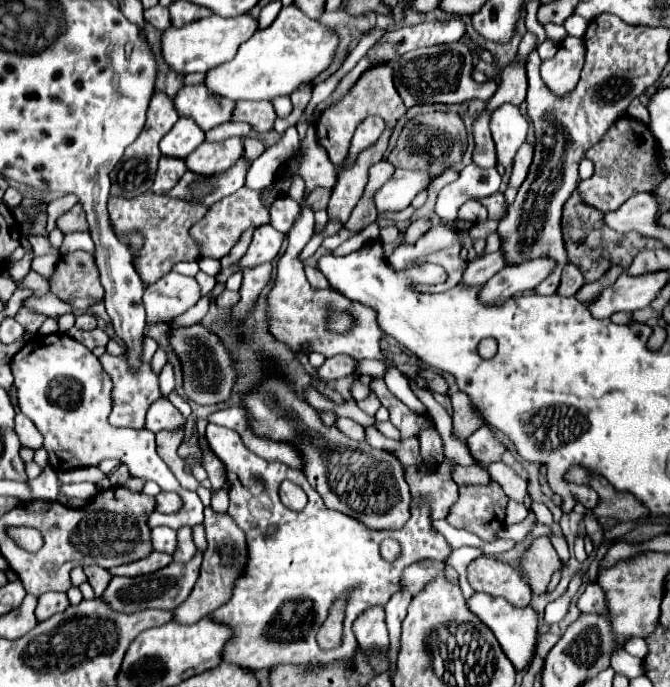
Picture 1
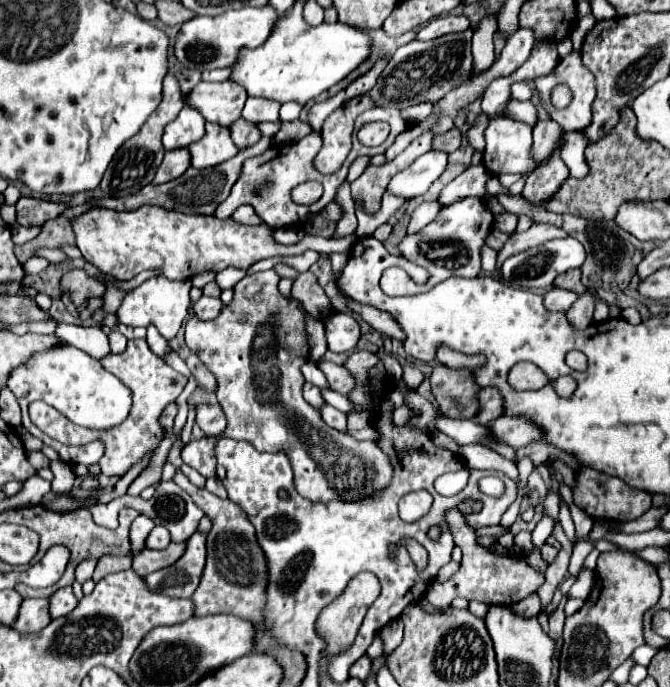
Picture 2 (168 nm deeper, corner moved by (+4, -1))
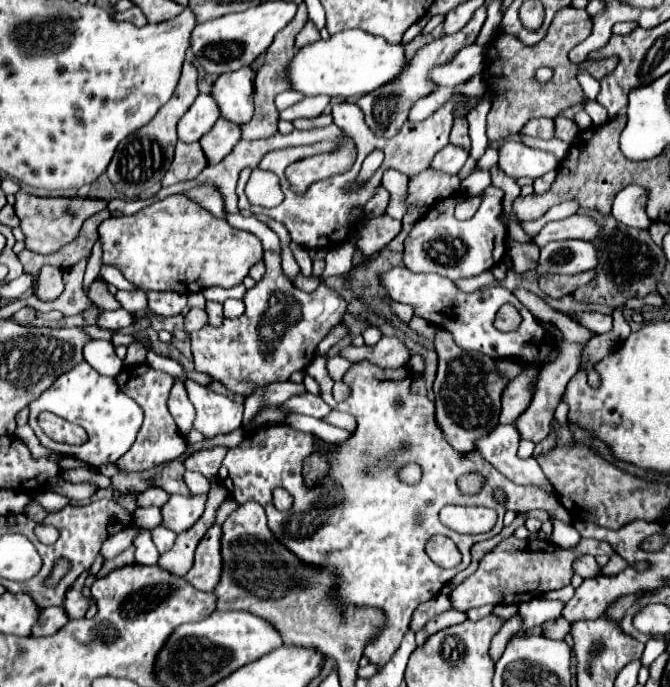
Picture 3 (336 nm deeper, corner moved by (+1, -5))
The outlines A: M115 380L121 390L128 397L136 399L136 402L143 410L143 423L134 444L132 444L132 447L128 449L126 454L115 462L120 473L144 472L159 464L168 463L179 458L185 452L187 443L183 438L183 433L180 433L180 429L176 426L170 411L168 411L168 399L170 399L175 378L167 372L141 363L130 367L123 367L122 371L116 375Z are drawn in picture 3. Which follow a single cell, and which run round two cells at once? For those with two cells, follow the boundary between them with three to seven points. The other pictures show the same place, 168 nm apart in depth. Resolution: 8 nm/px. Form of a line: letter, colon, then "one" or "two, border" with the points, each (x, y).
A: one

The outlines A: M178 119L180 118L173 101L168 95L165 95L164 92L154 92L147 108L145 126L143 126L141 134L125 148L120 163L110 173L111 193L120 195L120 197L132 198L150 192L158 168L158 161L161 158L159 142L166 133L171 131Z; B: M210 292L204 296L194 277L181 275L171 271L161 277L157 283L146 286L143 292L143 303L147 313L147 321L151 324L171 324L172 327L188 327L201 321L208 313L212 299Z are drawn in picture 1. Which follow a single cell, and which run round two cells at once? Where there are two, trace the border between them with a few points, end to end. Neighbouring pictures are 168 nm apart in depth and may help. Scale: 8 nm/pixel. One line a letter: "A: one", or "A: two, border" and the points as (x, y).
A: one
B: two, border (202, 295), (190, 308), (176, 316), (169, 323)

